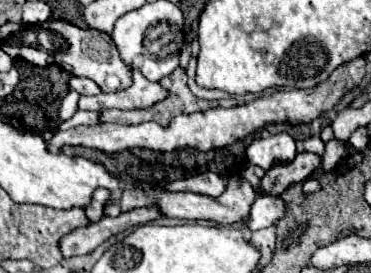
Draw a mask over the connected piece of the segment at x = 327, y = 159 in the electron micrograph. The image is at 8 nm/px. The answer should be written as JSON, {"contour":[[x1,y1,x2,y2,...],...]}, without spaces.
{"contour":[[332,139,325,145,321,167,326,171,336,169,337,166,343,164,342,161,345,160,345,157,347,157,347,153,345,153,343,143,339,143,339,141]]}

